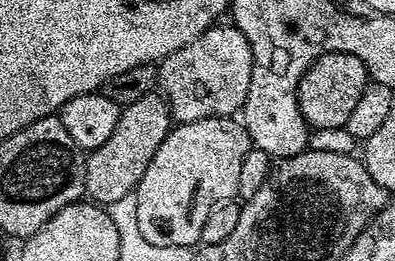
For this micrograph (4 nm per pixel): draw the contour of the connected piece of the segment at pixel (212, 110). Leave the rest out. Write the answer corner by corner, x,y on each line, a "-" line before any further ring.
214,25
183,49
175,49
166,59
161,60
157,67
157,83
160,94
164,95
169,104
169,113
177,123
190,123
200,119
224,119
233,117
240,112
247,101
247,89
251,89
251,65
253,54
251,45
247,45
247,37
238,27
232,25

